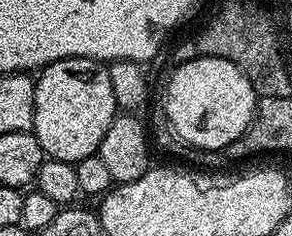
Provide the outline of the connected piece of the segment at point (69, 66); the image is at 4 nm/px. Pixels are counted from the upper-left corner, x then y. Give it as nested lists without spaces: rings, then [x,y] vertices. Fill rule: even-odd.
[[[82,56],[63,58],[46,64],[36,77],[35,118],[31,131],[50,160],[76,166],[83,158],[97,155],[99,146],[103,142],[103,134],[107,134],[107,126],[111,126],[113,117],[118,115],[118,112],[115,93],[111,90],[109,70],[102,61]]]

